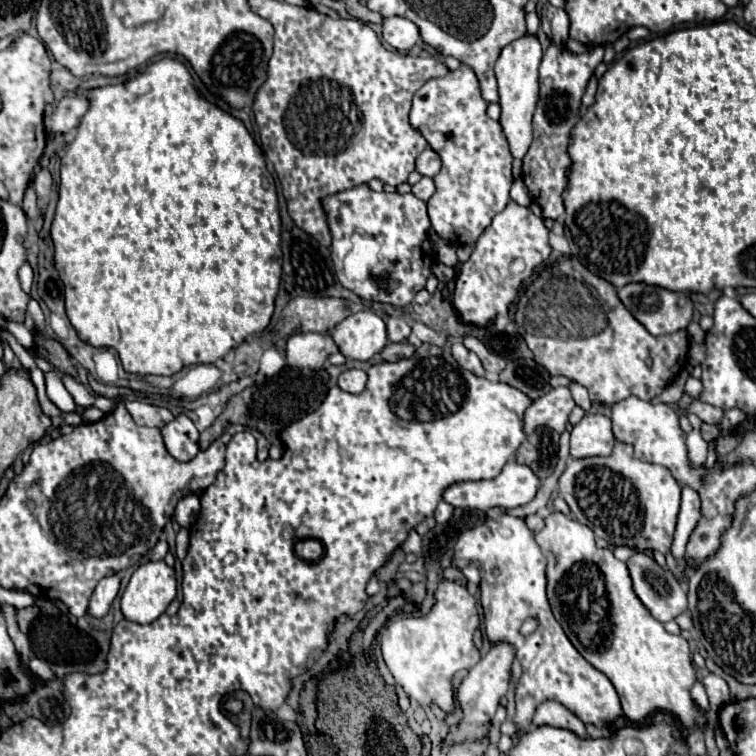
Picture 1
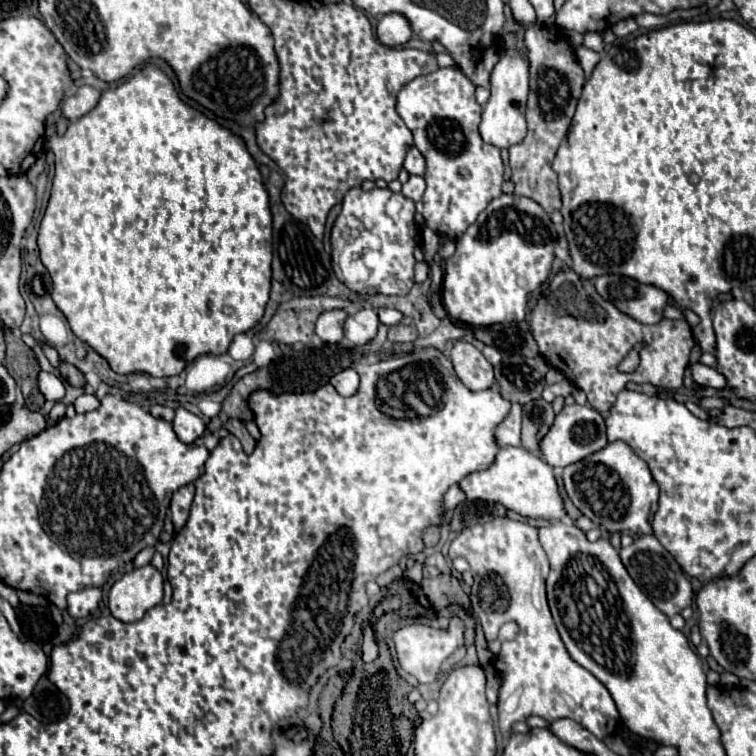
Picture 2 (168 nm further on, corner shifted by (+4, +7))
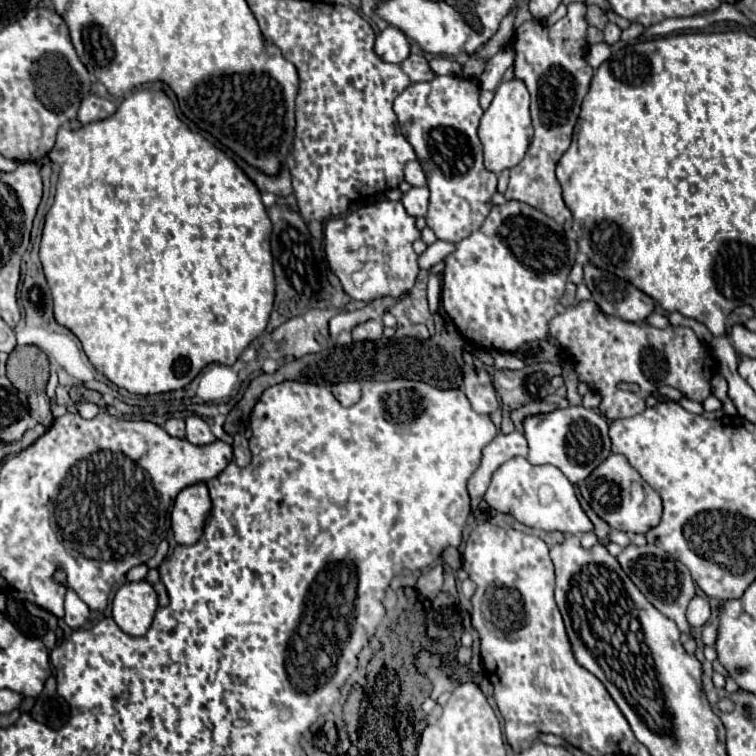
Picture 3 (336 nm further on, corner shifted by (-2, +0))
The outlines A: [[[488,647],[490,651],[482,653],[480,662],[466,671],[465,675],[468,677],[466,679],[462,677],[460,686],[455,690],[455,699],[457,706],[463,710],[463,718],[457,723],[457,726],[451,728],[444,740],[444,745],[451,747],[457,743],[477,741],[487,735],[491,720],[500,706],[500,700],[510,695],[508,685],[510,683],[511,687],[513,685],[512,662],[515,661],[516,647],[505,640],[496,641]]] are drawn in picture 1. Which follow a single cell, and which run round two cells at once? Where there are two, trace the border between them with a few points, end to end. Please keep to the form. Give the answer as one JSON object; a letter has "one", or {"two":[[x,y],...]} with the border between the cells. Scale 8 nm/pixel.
{"A":"one"}

